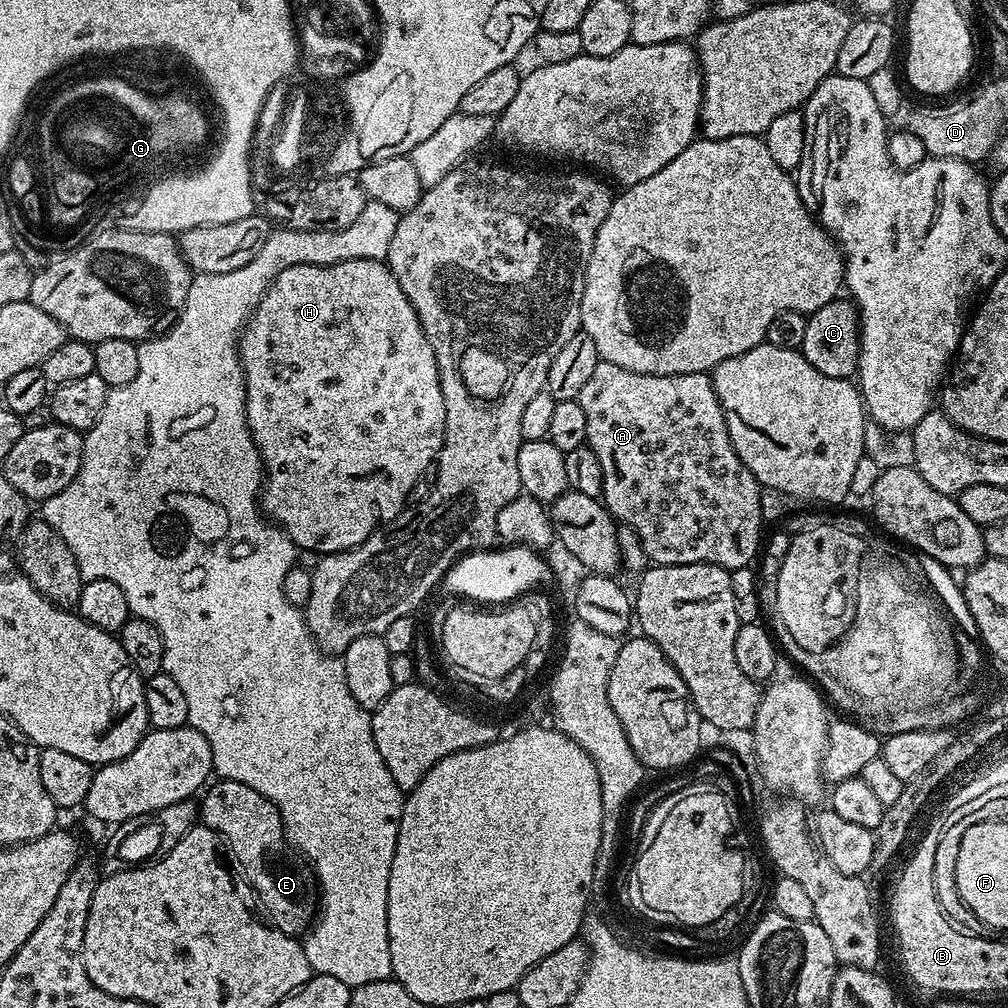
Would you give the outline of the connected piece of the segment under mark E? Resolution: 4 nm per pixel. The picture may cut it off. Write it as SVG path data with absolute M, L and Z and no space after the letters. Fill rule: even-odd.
M223 778L215 782L216 785L213 783L203 793L204 801L198 804L203 827L220 833L251 891L260 895L268 911L267 919L287 936L303 937L318 916L318 881L299 855L292 856L293 849L286 839L284 819L279 810L258 794L258 790L242 782Z

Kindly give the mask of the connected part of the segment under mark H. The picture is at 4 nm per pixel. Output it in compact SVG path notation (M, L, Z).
M358 258L330 266L290 266L266 290L258 306L248 317L238 341L240 364L244 367L244 413L248 416L248 429L262 461L262 512L275 522L297 549L315 554L346 552L371 536L385 522L399 516L408 504L408 495L418 478L433 467L444 445L446 406L438 378L434 350L410 306L410 298L402 294L398 278L382 260Z

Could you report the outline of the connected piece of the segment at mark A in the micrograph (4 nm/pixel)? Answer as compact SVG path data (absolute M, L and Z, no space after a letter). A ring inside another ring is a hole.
M600 359L594 366L594 374L582 386L579 402L586 414L586 441L598 458L598 466L602 468L602 503L612 519L621 525L629 524L641 540L640 548L649 556L653 565L657 564L717 564L720 568L747 568L757 559L762 548L760 531L766 528L766 521L760 513L760 483L746 470L742 458L734 450L730 442L730 434L726 426L726 418L722 414L722 406L718 402L718 394L714 394L714 386L709 373L674 374L659 376L658 374L634 374L634 370L622 370L622 366L614 366L614 362Z

